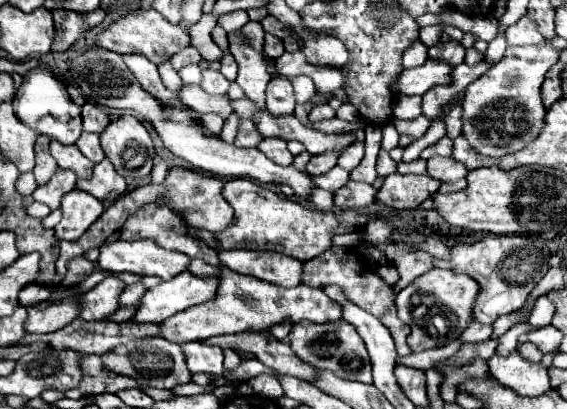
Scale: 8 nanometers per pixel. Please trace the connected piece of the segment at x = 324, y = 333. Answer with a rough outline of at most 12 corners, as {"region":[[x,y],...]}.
{"region":[[344,320],[298,322],[288,344],[314,368],[372,384],[364,342]]}

